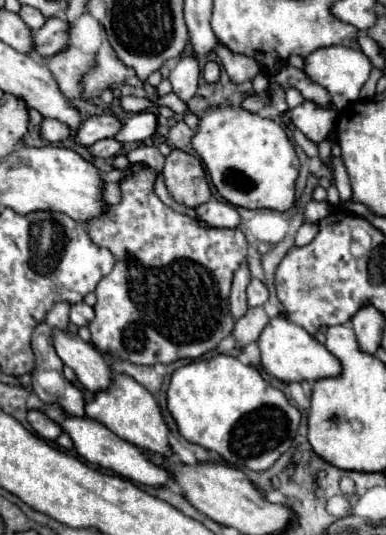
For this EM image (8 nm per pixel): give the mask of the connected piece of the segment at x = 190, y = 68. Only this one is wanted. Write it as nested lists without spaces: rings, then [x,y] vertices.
[[[181,56],[169,72],[169,82],[173,84],[173,92],[183,102],[193,98],[193,94],[197,92],[199,78],[201,78],[201,66],[195,56]]]

